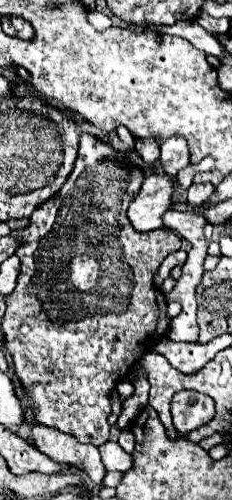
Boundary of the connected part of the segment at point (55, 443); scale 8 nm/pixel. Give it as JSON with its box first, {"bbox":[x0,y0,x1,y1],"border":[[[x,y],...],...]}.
{"bbox":[32,424,106,484],"border":[[[42,424],[32,426],[32,442],[42,454],[50,456],[60,464],[82,470],[94,484],[102,484],[106,470],[100,462],[96,446],[80,444],[72,436],[66,436],[56,428],[46,428]]]}

